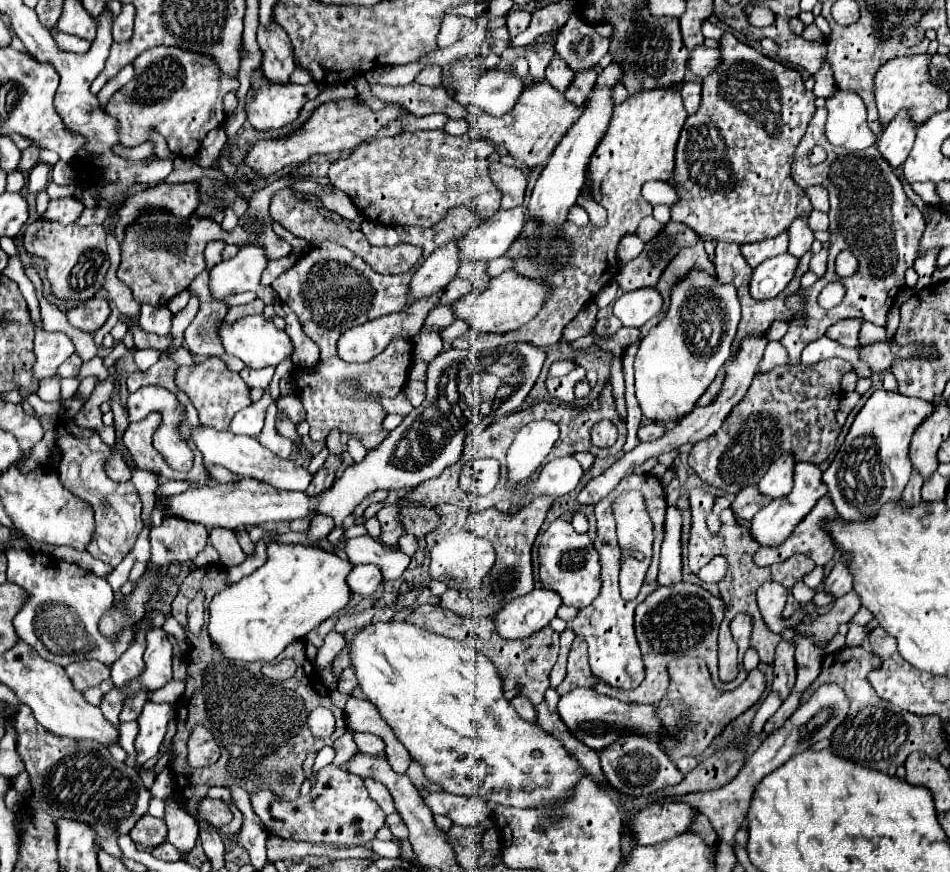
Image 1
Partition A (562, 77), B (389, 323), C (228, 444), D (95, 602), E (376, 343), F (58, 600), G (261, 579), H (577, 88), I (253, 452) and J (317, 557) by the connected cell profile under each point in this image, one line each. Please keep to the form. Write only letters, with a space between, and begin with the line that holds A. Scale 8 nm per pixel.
A
B E
C I
D F
G J
H

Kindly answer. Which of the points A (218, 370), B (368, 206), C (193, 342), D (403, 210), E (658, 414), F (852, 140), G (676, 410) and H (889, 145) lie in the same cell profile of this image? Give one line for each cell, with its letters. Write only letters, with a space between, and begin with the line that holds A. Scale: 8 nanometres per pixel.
A
B D
C
E G
F
H

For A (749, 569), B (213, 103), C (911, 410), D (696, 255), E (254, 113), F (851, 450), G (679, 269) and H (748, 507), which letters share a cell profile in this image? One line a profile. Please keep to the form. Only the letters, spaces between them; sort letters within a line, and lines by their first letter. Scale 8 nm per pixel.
A
B
C F
D G
E
H

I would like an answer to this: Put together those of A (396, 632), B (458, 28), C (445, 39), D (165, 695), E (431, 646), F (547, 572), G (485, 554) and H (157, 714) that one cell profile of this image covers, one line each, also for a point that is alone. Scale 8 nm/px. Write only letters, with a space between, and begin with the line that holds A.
A E
B C
D
F
G
H

